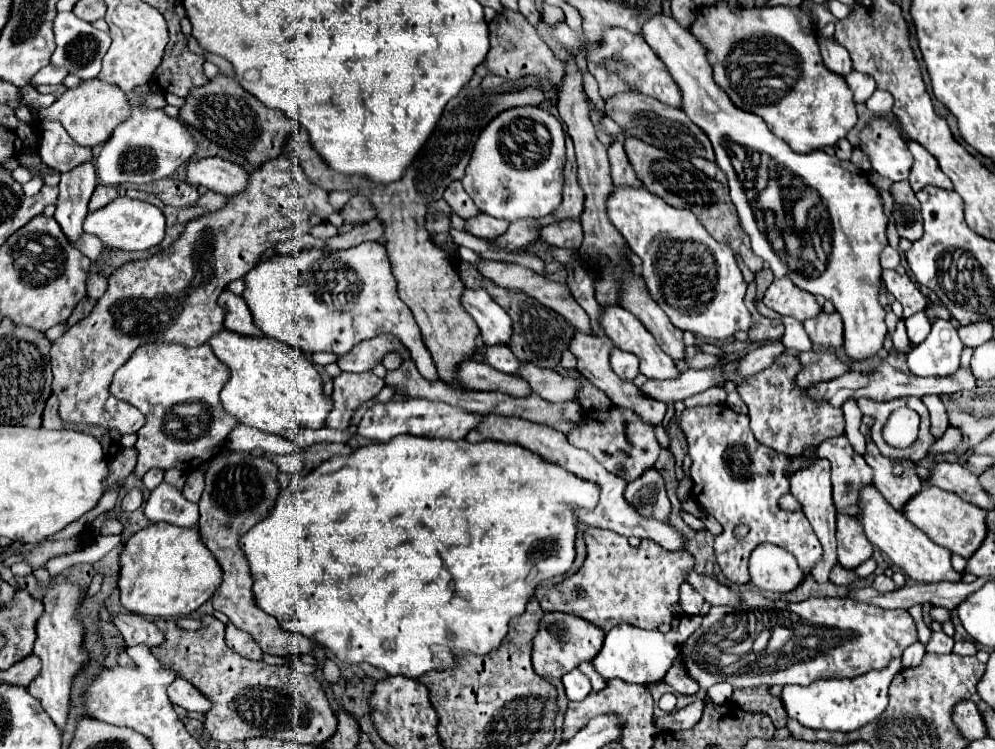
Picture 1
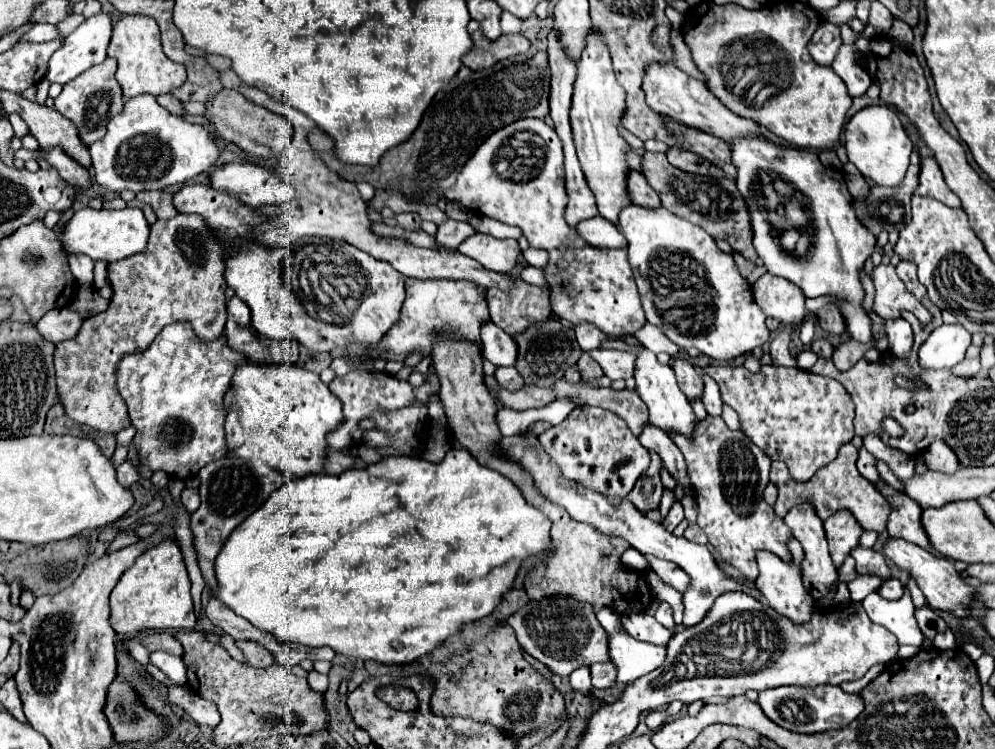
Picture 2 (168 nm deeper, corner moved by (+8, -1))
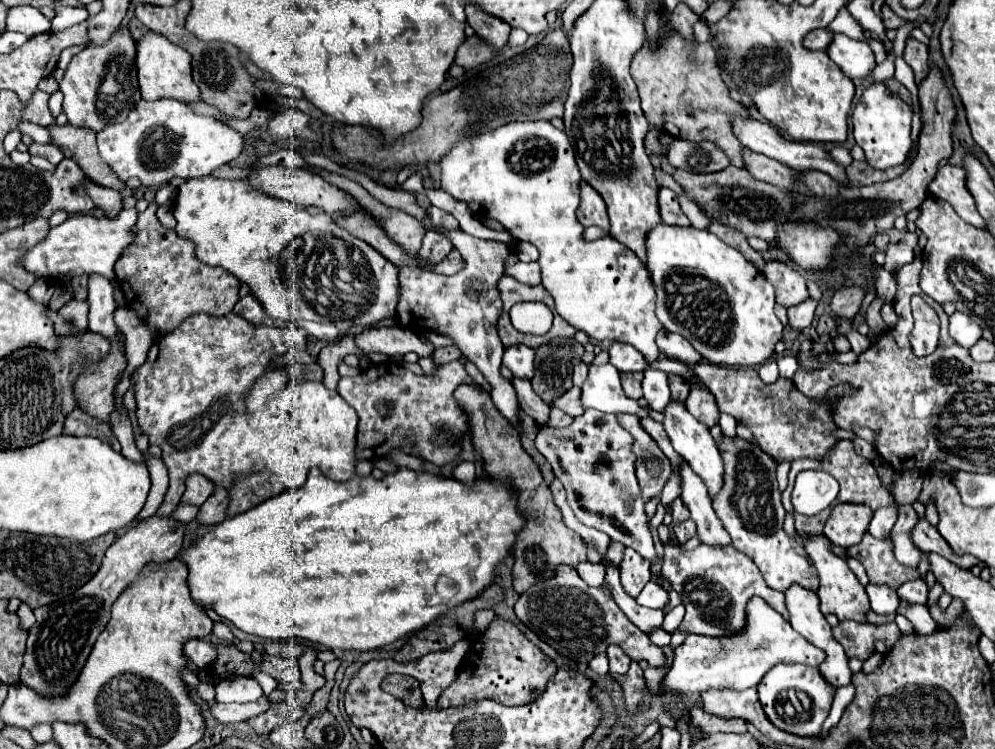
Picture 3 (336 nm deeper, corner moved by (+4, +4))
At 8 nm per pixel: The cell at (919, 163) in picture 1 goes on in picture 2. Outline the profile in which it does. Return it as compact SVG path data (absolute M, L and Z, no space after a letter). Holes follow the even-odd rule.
M929 157L923 159L919 179L921 179L921 183L919 183L915 195L933 197L933 199L945 203L947 207L961 207L961 199L947 187L943 173L941 173L935 159L929 159Z

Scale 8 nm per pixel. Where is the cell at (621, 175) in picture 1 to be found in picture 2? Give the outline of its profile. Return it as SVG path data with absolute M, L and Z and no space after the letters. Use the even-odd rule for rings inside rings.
M637 171L629 173L629 197L633 199L635 205L641 205L641 207L649 207L649 209L661 207L661 199L657 191L653 191L645 181L645 177Z

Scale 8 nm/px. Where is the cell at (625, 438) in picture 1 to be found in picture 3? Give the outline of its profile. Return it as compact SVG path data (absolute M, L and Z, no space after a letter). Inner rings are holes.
M587 408L565 428L541 428L535 446L551 464L553 474L561 480L567 492L567 504L585 526L609 534L611 540L637 550L653 564L661 562L647 528L645 502L639 494L633 436L621 428L615 414L601 414L599 410Z

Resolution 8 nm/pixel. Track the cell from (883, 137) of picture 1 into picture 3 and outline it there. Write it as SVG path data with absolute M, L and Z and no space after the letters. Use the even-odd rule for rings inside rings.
M871 84L851 114L853 138L865 152L865 162L871 168L887 170L905 162L911 150L911 106L891 94L885 84Z

